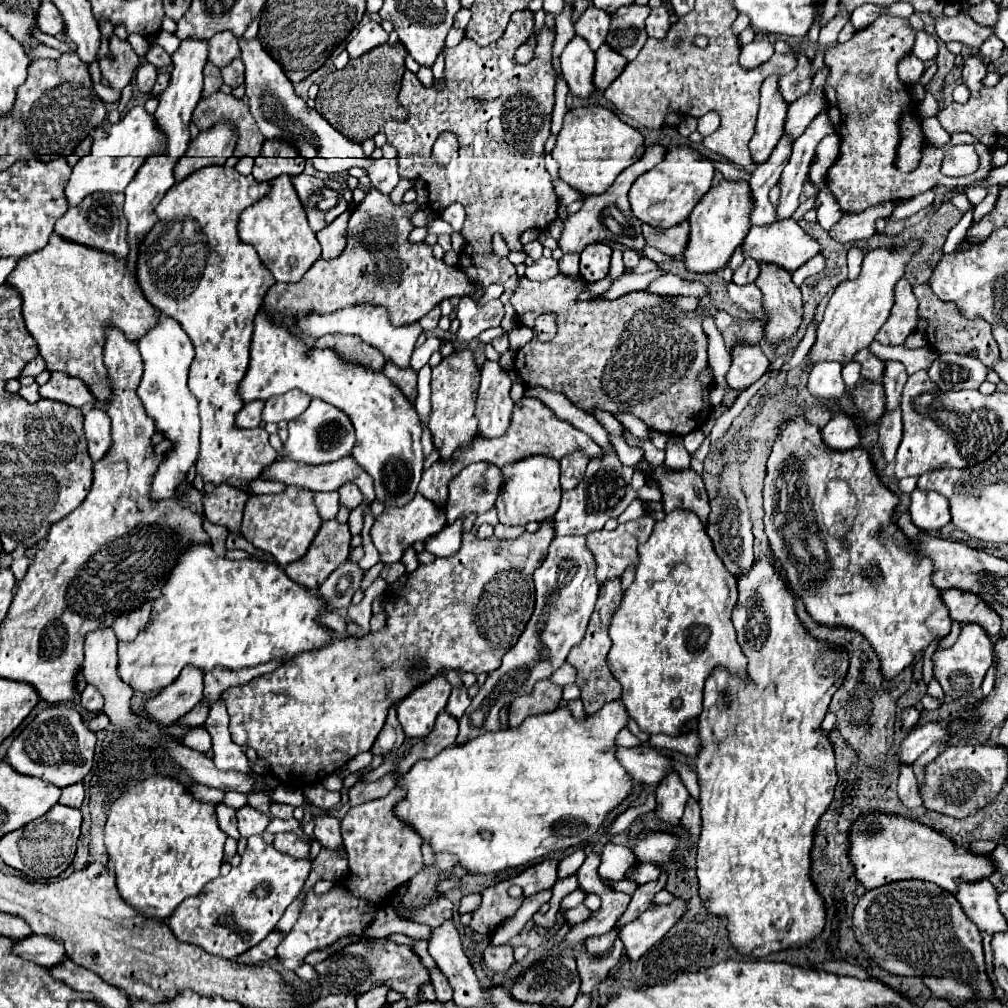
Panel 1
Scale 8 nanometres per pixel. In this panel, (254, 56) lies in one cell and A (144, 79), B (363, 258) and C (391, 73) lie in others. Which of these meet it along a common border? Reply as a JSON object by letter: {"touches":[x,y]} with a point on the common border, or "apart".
{"A":"apart","B":{"touches":[380,191]},"C":{"touches":[335,128]}}

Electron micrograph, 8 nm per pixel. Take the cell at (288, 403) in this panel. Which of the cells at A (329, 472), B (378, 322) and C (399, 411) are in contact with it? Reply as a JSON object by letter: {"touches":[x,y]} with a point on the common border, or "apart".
{"A":"apart","B":"apart","C":{"touches":[288,391]}}

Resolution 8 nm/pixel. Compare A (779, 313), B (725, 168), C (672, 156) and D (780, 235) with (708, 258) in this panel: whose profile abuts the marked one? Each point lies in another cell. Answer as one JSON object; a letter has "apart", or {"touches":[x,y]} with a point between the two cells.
{"A":"apart","B":{"touches":[735,181]},"C":{"touches":[697,203]},"D":{"touches":[747,234]}}

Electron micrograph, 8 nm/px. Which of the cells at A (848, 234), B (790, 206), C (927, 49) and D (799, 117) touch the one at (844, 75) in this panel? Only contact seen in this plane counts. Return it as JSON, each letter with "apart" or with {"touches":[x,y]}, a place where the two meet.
{"A":{"touches":[871,206]},"B":{"touches":[830,121]},"C":{"touches":[914,41]},"D":{"touches":[823,86]}}

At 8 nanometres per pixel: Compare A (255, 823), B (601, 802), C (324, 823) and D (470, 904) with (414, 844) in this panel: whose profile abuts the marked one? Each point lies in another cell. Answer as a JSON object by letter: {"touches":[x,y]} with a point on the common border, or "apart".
{"A":"apart","B":{"touches":[403,819]},"C":{"touches":[341,834]},"D":"apart"}

